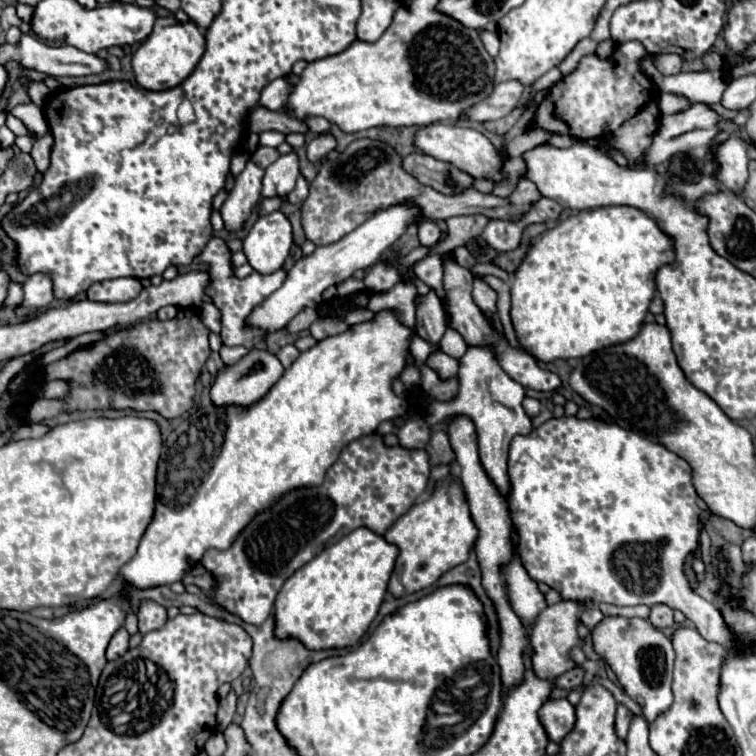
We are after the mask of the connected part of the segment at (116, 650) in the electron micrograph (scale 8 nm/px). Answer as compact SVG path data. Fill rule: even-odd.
M119 628L107 646L107 660L117 660L127 650L129 650L129 632L125 628Z

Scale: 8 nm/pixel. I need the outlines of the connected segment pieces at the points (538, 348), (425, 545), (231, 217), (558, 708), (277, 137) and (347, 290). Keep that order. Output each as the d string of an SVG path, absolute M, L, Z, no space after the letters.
M607 206L581 210L547 230L527 252L511 284L511 322L525 352L535 360L555 362L583 358L611 344L631 340L647 314L655 294L655 272L673 262L675 252L657 222L631 206Z
M459 480L449 484L437 484L433 494L411 506L385 534L385 540L399 548L395 568L389 580L389 592L395 598L403 598L405 592L413 594L427 586L433 586L449 568L463 564L469 558L469 550L477 538L477 528L471 520L465 492Z
M247 160L245 170L235 180L235 188L229 192L227 200L221 206L225 230L239 232L245 226L249 216L261 202L261 178L263 170L253 160Z
M547 700L539 712L543 728L553 742L561 742L575 724L575 708L565 700Z
M269 130L269 132L261 132L259 134L259 144L261 146L273 146L273 148L277 148L281 142L285 142L285 134L281 134L281 132Z
M349 278L349 280L341 282L341 284L337 284L337 288L339 288L339 296L341 298L349 298L349 296L353 296L357 292L363 292L365 284L359 278Z

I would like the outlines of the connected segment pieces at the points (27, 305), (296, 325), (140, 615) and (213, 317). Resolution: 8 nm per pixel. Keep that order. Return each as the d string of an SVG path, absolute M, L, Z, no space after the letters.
M45 274L29 276L29 280L23 284L23 292L25 292L25 300L17 308L19 318L27 316L33 310L47 306L55 298L53 296L53 280L49 280L49 276L45 276Z
M305 308L305 310L301 310L301 312L289 322L287 330L289 330L291 334L301 334L301 332L309 330L311 322L313 322L317 316L319 316L319 314L315 314L315 308Z
M141 600L137 610L137 620L139 620L139 632L147 634L151 630L161 628L167 622L167 610L155 600Z
M203 302L203 306L201 306L201 318L203 318L205 326L211 332L219 332L221 330L221 310L213 302Z

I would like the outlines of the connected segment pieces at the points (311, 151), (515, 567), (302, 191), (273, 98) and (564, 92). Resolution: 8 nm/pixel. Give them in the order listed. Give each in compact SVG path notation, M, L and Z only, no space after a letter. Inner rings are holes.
M321 134L321 136L315 136L313 140L311 140L311 144L307 146L307 158L309 158L309 162L319 162L321 158L325 158L331 150L335 150L335 146L337 146L337 140L335 140L335 136L333 134Z
M517 554L511 560L511 564L503 570L503 574L507 580L507 594L513 610L521 616L525 626L531 626L537 614L545 608L543 594L537 590L535 580L531 580L529 574L525 572Z
M299 176L295 190L287 196L287 202L289 202L289 204L301 204L301 202L307 198L307 188L309 188L309 184L305 182L303 176Z
M277 78L263 88L259 104L263 104L269 110L285 112L285 100L289 100L289 92L293 92L293 84L289 84L285 78Z
M625 42L617 44L611 58L601 60L595 54L585 56L577 70L569 76L563 76L547 94L545 102L539 106L533 126L557 132L557 134L571 134L575 138L593 138L605 134L627 160L633 164L647 146L659 126L659 90L657 86L641 72L637 60L645 56L647 50L641 42ZM551 110L551 118L547 120L547 112Z

